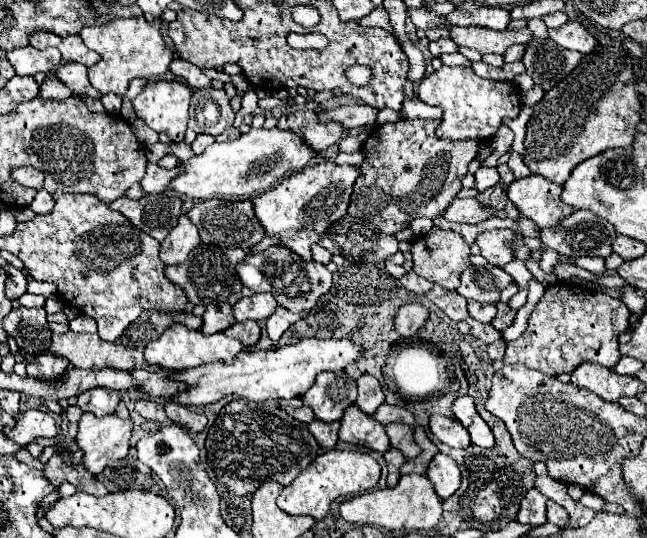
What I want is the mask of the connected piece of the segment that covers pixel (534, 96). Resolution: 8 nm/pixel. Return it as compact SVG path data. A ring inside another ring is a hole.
M534 85L532 89L521 93L521 102L523 105L533 107L544 97L545 91L539 86Z

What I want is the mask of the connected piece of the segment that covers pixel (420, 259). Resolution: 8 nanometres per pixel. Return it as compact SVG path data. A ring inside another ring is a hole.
M432 228L428 234L418 236L410 242L410 252L412 252L412 262L414 262L412 270L418 276L430 282L436 282L448 290L456 290L460 286L460 274L468 268L474 268L474 264L470 262L470 246L462 238L462 234L452 232L452 230Z

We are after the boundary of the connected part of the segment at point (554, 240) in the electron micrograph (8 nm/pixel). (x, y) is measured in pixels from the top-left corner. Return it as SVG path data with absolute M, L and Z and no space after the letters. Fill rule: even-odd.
M574 210L558 226L540 232L544 246L554 248L558 254L578 256L610 256L616 230L604 218L588 210Z

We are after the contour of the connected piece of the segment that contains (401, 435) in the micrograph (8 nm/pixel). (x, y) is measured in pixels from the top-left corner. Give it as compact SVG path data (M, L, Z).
M388 424L386 432L390 436L390 446L400 450L406 458L416 458L420 454L420 446L414 442L414 430L406 424Z

